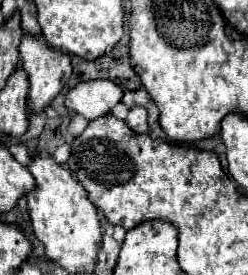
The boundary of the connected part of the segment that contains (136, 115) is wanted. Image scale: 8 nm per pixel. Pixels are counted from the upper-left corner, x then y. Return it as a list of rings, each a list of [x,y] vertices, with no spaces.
[[[133,107],[133,109],[129,109],[129,115],[127,115],[125,121],[127,121],[127,125],[129,125],[135,133],[149,133],[145,107]]]

